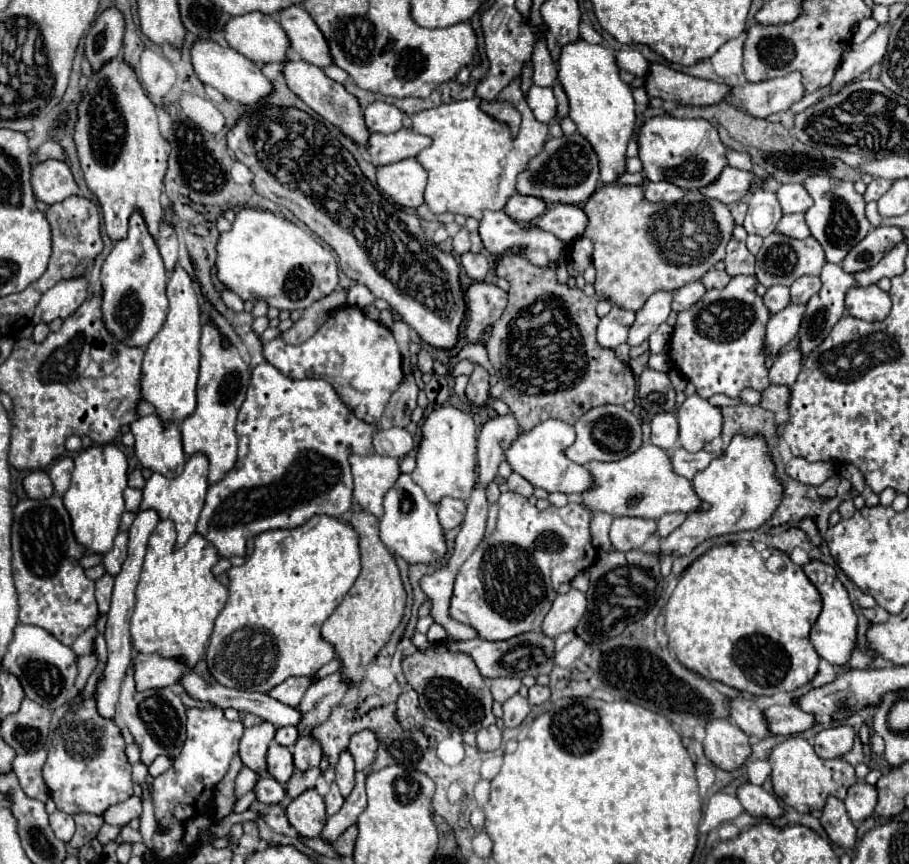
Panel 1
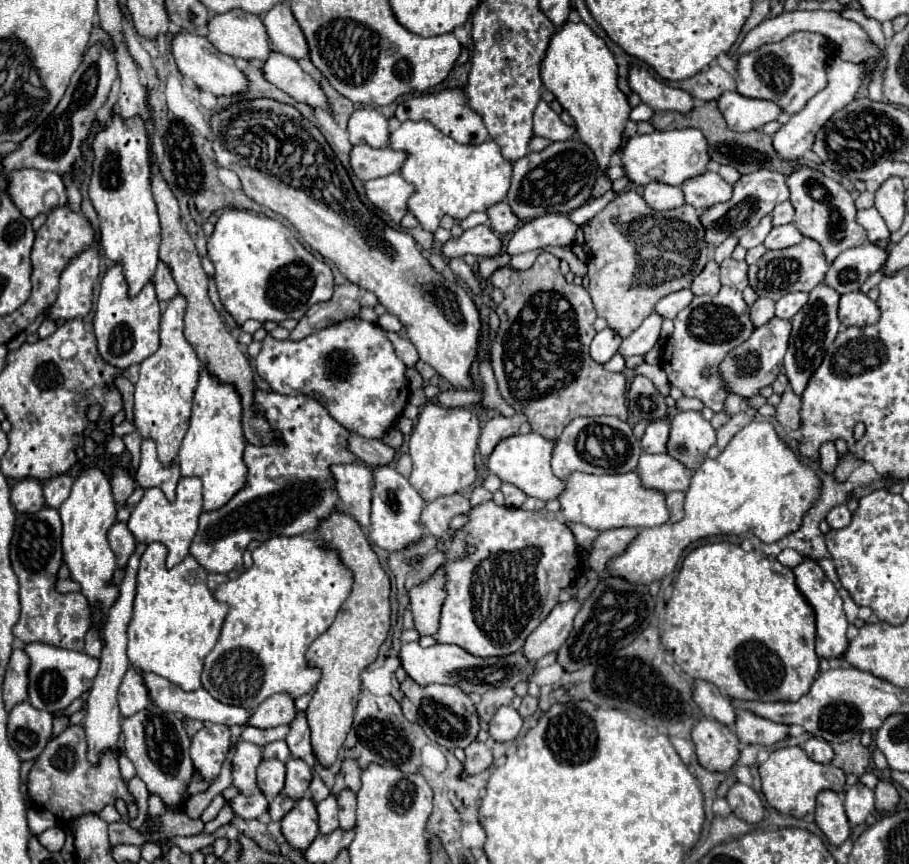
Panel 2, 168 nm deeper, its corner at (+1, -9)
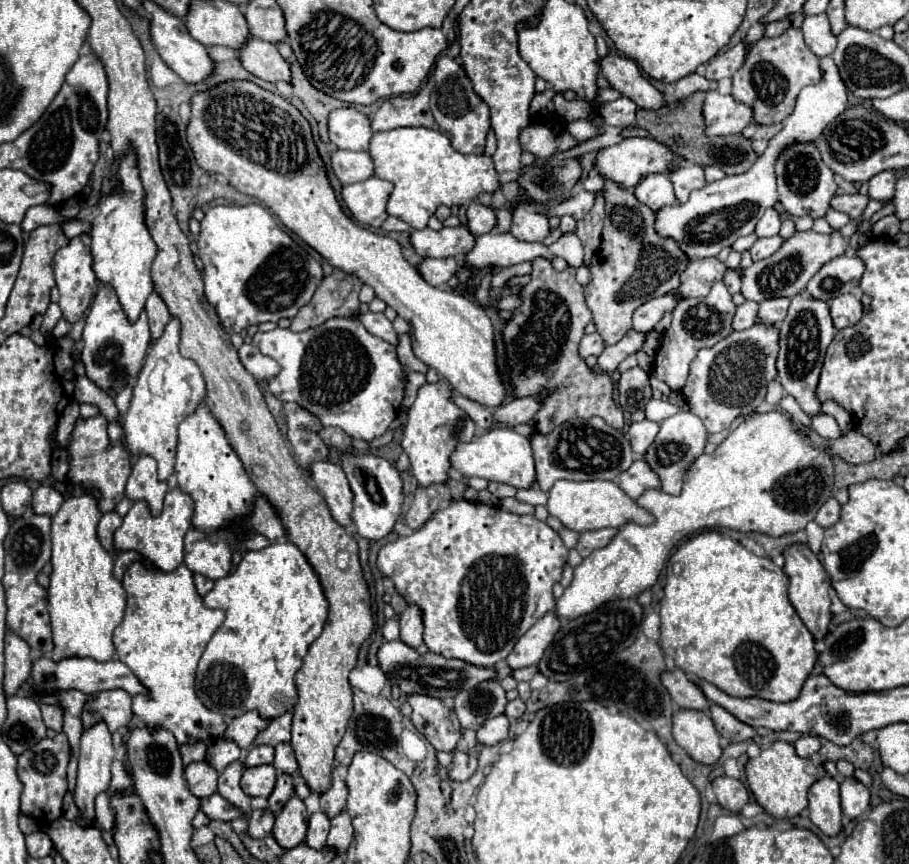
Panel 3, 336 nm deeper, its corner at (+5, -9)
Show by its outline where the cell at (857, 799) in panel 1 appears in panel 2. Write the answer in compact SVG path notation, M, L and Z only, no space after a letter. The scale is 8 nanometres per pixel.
M864 784L850 786L844 796L844 808L846 808L848 822L852 826L864 824L868 814L874 810L874 792Z

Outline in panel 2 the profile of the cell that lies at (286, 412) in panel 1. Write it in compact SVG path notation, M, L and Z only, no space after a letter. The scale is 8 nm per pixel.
M256 390L252 406L268 420L276 438L264 446L246 442L246 486L222 508L200 514L190 554L208 572L242 572L242 554L252 540L264 542L272 536L314 532L322 520L330 518L338 504L330 466L358 460L350 448L346 448L346 436L350 436L350 432L330 416L322 402L312 396L284 396L274 390Z

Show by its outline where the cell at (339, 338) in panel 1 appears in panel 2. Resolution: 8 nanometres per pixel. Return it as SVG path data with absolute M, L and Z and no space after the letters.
M350 318L338 324L332 324L324 330L318 330L306 336L300 342L292 340L274 340L270 334L262 340L262 350L256 358L258 374L270 384L278 394L306 394L320 400L334 420L338 420L350 432L358 432L364 438L382 438L400 418L404 406L408 404L408 384L406 384L406 366L396 356L394 346L386 340L386 334L378 324L364 322L360 318Z

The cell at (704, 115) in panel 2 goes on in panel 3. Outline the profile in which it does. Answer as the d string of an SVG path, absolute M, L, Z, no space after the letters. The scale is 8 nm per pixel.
M694 92L682 102L676 104L664 104L658 110L636 110L636 126L648 130L648 134L666 144L678 158L698 164L698 166L718 166L726 174L742 174L746 172L754 162L756 154L750 148L750 140L744 138L742 134L732 134L732 136L716 136L708 138L704 134L704 118L702 118L702 100L704 92Z

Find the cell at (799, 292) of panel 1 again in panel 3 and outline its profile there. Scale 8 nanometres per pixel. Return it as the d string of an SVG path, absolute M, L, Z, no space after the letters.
M772 298L760 302L758 308L758 322L760 324L780 324L786 318L790 298Z

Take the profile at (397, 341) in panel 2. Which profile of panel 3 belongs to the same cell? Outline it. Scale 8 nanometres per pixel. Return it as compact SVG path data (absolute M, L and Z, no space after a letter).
M366 312L366 314L360 314L358 320L364 324L364 328L368 332L372 332L374 336L390 342L390 344L398 344L398 334L396 330L392 328L392 322L384 316L384 314L374 314L374 312Z

